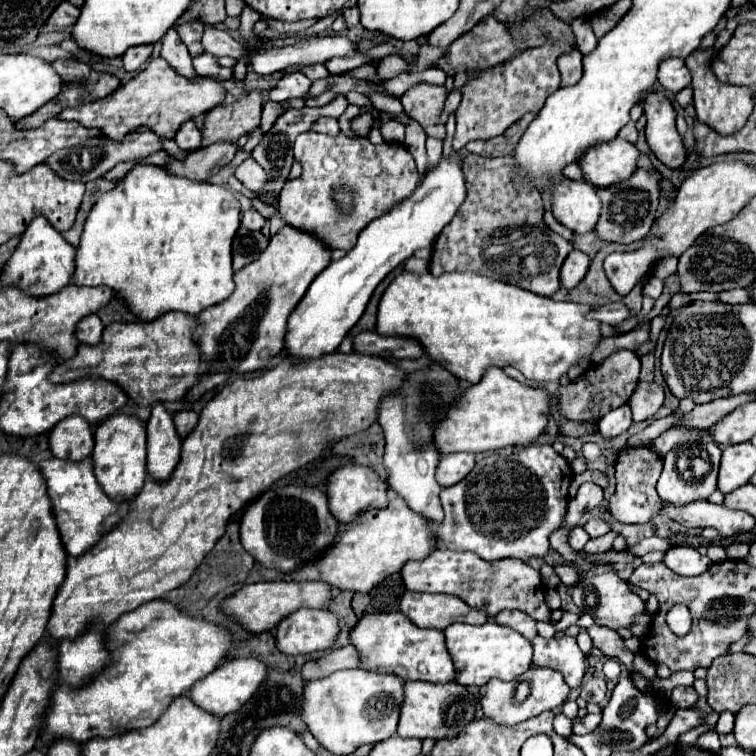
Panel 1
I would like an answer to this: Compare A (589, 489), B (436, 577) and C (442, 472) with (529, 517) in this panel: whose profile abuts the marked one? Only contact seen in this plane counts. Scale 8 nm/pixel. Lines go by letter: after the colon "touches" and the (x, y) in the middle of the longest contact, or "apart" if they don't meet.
A: touches (566, 509)
B: touches (479, 556)
C: touches (463, 477)

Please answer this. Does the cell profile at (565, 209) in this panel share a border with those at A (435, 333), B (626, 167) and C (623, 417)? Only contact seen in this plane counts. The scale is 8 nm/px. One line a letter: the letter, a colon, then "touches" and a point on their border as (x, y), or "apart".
A: apart
B: touches (590, 183)
C: apart

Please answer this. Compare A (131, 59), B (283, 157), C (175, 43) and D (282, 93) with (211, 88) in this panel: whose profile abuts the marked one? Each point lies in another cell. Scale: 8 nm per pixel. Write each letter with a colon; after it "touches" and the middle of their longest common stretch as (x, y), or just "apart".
A: touches (144, 66)
B: apart
C: touches (177, 71)
D: apart

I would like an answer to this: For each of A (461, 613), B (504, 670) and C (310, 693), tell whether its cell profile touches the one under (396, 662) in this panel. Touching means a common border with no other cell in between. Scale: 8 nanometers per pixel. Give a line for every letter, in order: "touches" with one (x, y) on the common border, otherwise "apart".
A: touches (416, 624)
B: touches (449, 655)
C: touches (383, 672)

